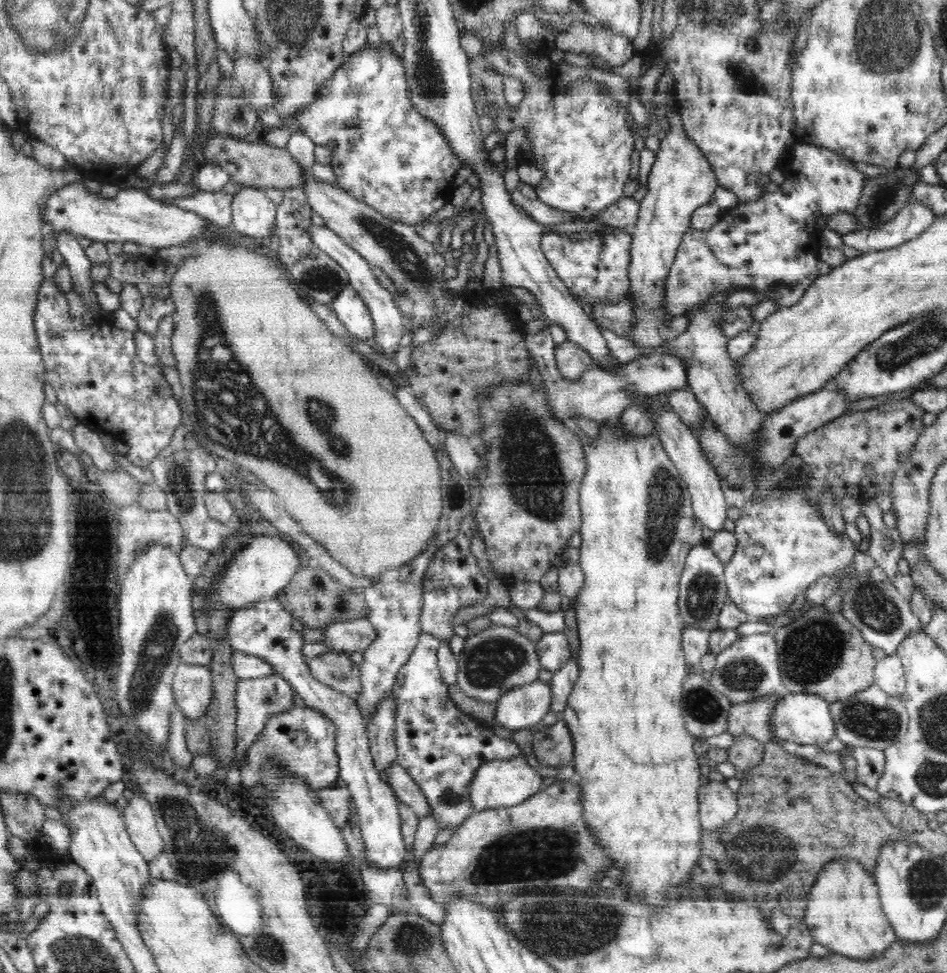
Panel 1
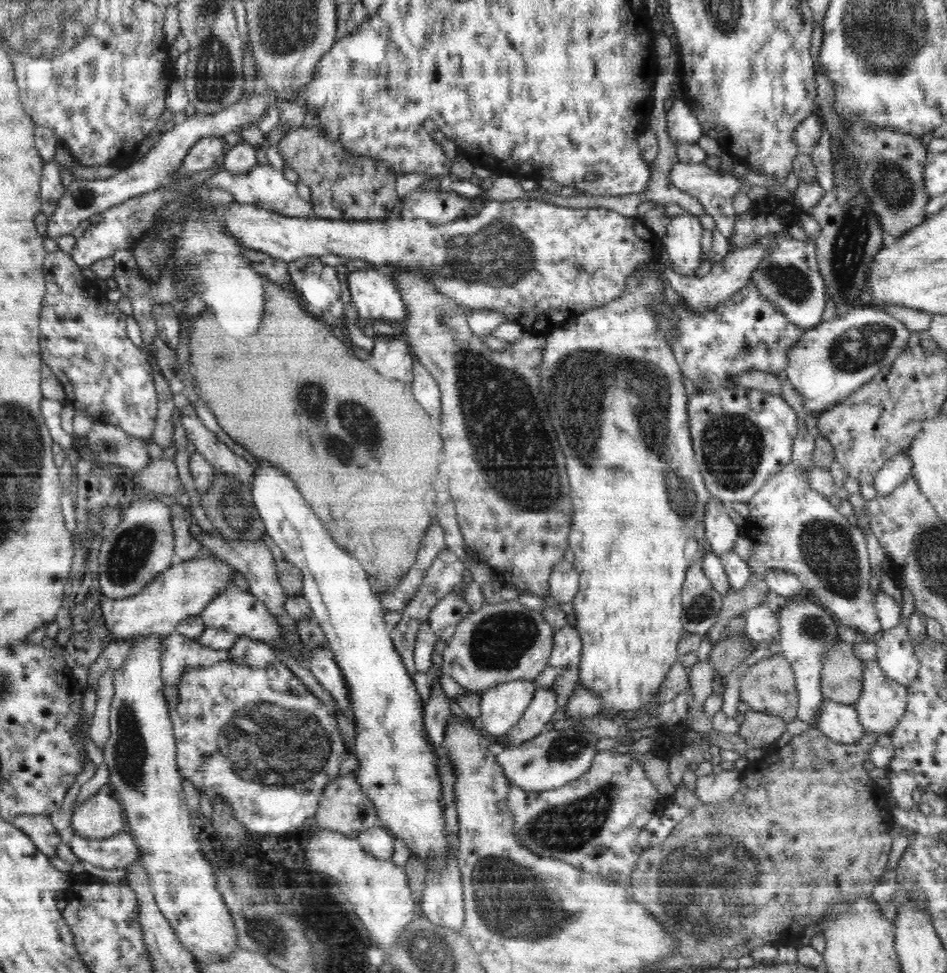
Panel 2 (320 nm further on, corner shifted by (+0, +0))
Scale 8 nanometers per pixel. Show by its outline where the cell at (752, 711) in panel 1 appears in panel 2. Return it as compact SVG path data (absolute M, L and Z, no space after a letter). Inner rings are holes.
M783 655L760 660L744 671L739 680L739 692L741 701L747 703L749 709L778 715L786 724L797 718L797 684L791 665Z

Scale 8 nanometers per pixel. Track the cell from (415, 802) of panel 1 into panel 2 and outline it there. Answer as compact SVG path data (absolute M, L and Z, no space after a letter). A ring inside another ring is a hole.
M327 646L312 649L309 670L318 679L321 686L333 697L333 700L336 700L342 713L353 724L354 715L352 709L350 709L348 687L346 687L343 679L344 675L342 675L342 671L340 671L332 652Z

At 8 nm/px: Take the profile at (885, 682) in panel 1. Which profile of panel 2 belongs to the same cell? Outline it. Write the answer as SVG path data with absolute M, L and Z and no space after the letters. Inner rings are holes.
M900 587L900 590L903 595L900 626L885 630L880 639L873 641L878 648L876 661L884 675L907 688L916 680L920 662L915 654L914 642L908 634L909 619L914 610L912 595L905 588Z

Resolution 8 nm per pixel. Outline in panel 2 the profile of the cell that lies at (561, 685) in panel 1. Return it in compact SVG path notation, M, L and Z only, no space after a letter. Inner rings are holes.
M539 688L530 702L529 708L506 734L501 747L512 747L524 744L536 735L539 735L546 723L553 721L554 713L558 708L558 697L550 689Z

